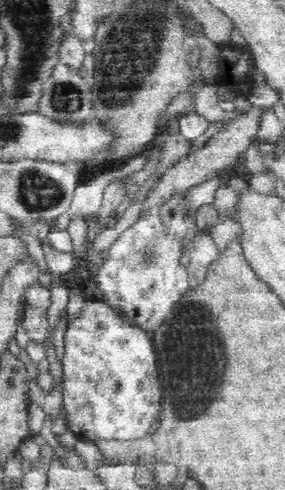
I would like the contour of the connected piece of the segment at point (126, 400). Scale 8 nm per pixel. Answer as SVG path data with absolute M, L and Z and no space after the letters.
M90 301L75 319L68 321L63 343L61 395L67 431L73 433L78 441L93 444L99 440L127 442L147 436L151 424L157 421L162 411L160 399L163 389L159 387L160 381L155 371L155 351L145 330L127 324L106 301Z

